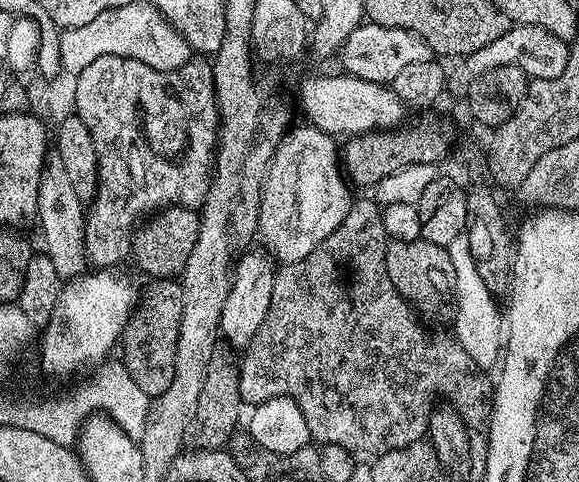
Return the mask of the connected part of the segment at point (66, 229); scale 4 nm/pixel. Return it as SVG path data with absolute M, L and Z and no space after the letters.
M56 155L46 160L45 169L41 173L36 218L41 221L41 233L45 236L44 252L48 253L55 263L55 271L63 279L81 277L87 269L85 247L87 209L79 195L75 195L75 187L71 187L71 179L67 171L63 171L63 163Z

